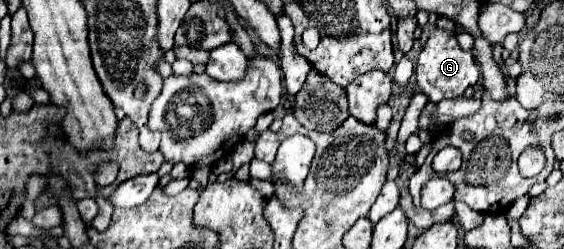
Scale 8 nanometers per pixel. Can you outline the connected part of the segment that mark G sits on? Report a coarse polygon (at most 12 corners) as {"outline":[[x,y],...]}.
{"outline":[[435,27],[415,65],[431,103],[473,87],[481,69]]}

